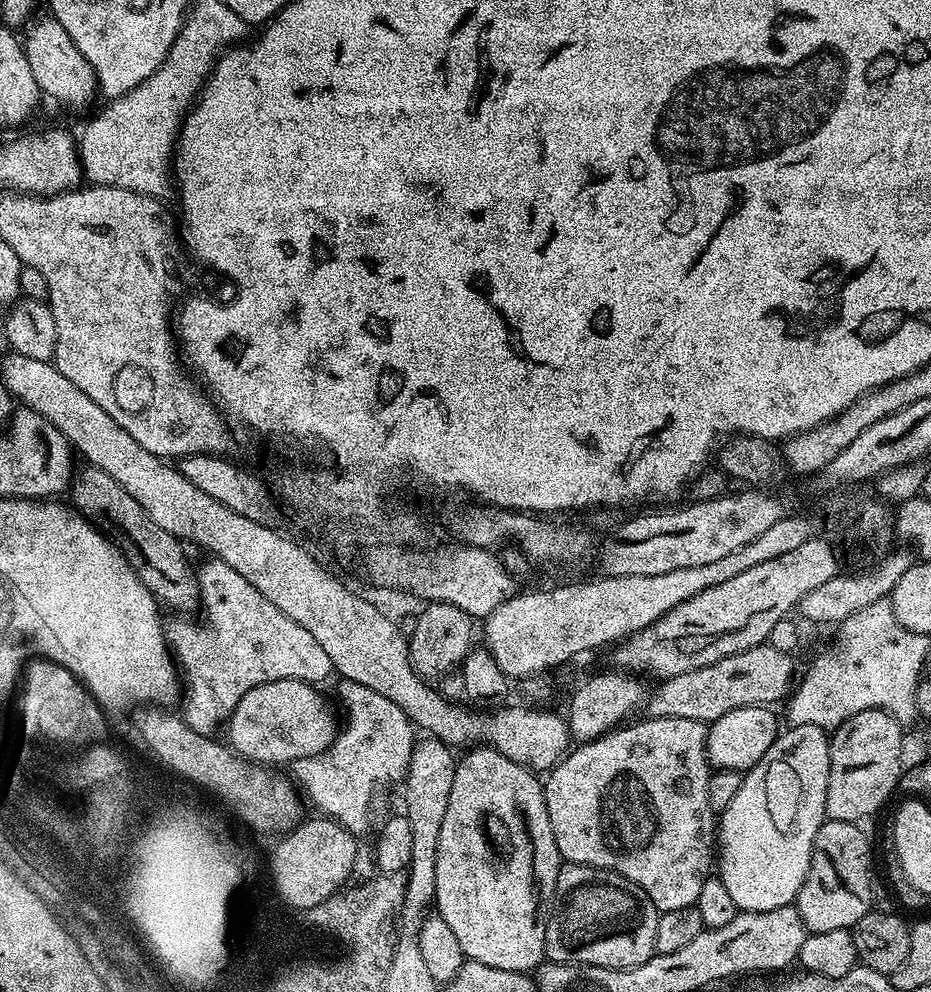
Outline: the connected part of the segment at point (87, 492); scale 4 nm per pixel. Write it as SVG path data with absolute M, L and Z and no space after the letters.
M84 466L72 477L71 496L71 507L115 541L136 577L165 609L173 608L176 614L192 614L200 608L200 587L193 565L188 565L185 545L174 534L166 534L162 526L157 526L150 514L146 514L146 510L110 478L110 474L100 468Z

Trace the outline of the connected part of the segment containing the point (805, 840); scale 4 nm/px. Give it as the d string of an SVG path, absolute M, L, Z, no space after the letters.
M798 726L797 728L789 727L788 732L781 731L776 740L766 750L766 754L753 768L743 773L744 781L736 795L726 806L724 812L718 816L718 864L720 860L720 869L718 875L720 881L726 886L726 891L730 893L730 898L734 898L737 909L741 912L761 912L762 910L778 910L782 906L792 904L796 896L800 893L802 882L808 873L808 860L812 856L812 847L814 838L818 830L823 826L826 819L826 786L830 782L830 736L825 729L818 726Z

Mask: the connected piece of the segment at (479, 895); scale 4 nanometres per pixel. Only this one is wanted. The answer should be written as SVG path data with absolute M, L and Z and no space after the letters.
M476 746L465 752L456 766L442 834L438 834L434 908L458 938L458 946L468 960L528 974L539 969L545 959L546 916L540 911L547 900L549 903L553 899L562 867L558 842L554 842L554 830L550 830L550 814L546 814L544 785L539 775L496 748Z

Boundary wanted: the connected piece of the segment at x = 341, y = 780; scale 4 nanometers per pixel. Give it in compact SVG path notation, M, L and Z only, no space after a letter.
M341 679L339 683L336 692L344 707L342 727L326 750L295 761L295 779L307 803L309 800L321 817L335 820L353 834L361 834L372 820L372 803L391 784L399 785L407 776L418 732L412 719L390 698L370 690L370 686L362 686L362 682Z

